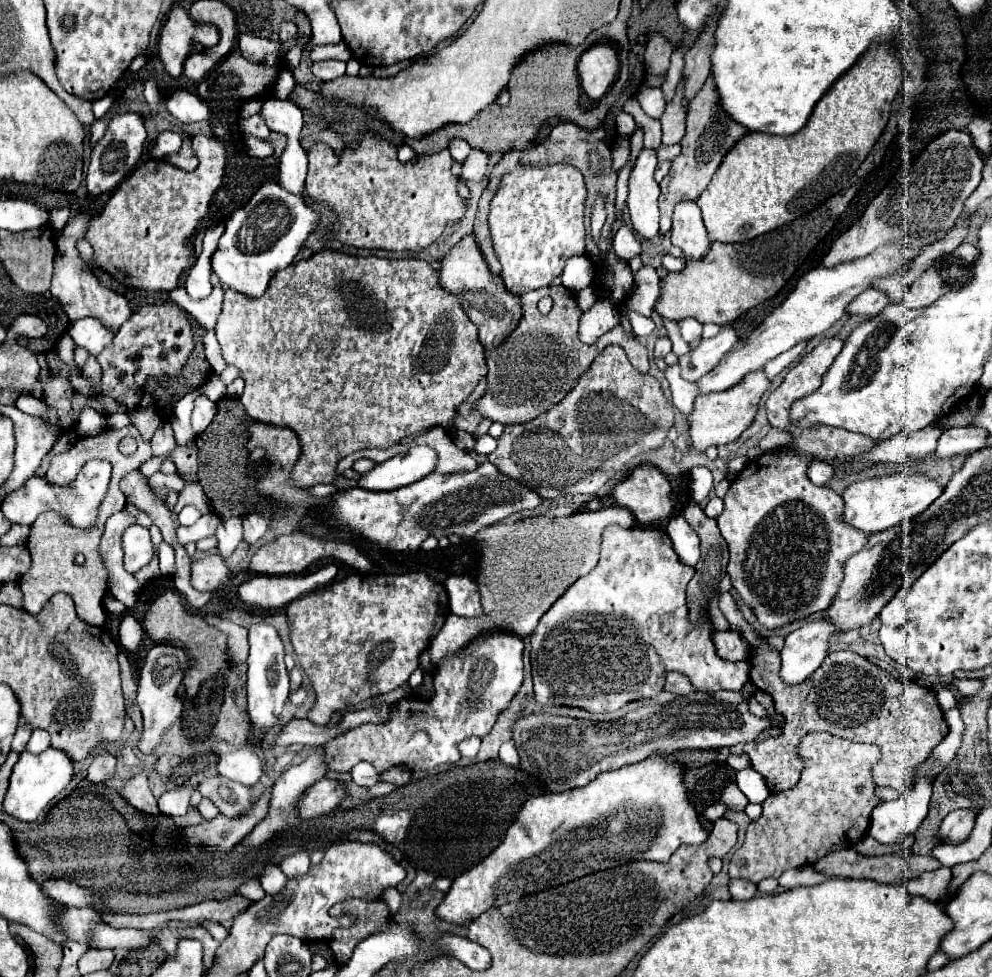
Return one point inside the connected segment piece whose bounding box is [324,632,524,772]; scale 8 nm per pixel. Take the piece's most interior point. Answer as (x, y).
(474, 685)

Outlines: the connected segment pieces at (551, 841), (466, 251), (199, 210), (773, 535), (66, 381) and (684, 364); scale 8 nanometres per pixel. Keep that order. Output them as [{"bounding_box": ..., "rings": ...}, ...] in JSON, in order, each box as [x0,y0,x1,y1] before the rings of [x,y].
[{"bounding_box":[438,754,708,924],"rings":[[[654,754],[654,758],[650,756],[626,768],[604,772],[584,788],[532,796],[506,830],[504,840],[482,862],[478,862],[478,866],[472,866],[454,880],[444,902],[438,906],[438,916],[464,924],[466,920],[478,918],[490,906],[502,906],[520,900],[528,892],[560,886],[598,870],[608,870],[634,860],[668,862],[678,846],[702,844],[706,838],[708,834],[700,826],[696,810],[688,802],[682,768],[672,756]]]},{"bounding_box":[438,236,522,348],"rings":[[[464,236],[454,248],[446,252],[446,256],[438,262],[440,264],[440,286],[450,294],[456,294],[462,302],[462,308],[470,316],[470,320],[478,326],[480,342],[486,348],[498,346],[518,324],[522,316],[520,298],[510,294],[504,286],[500,276],[494,276],[482,260],[482,254],[474,242],[474,236]]]},{"bounding_box":[84,136,224,292],"rings":[[[194,136],[194,150],[198,158],[194,172],[180,170],[166,160],[148,160],[116,188],[100,214],[90,216],[84,238],[94,248],[94,260],[84,262],[88,270],[102,268],[120,284],[138,290],[170,292],[178,286],[182,270],[194,264],[188,240],[208,213],[224,172],[224,146],[218,140]]]},{"bounding_box":[716,338,876,630],"rings":[[[826,338],[792,366],[784,382],[768,396],[768,422],[792,434],[794,442],[788,448],[770,450],[748,462],[732,482],[724,496],[724,512],[716,518],[728,542],[728,574],[732,588],[766,630],[778,630],[796,618],[808,618],[826,610],[842,582],[844,560],[856,554],[868,540],[866,534],[854,528],[850,530],[850,526],[842,522],[842,496],[830,488],[814,486],[808,478],[808,468],[812,462],[836,462],[840,464],[836,466],[836,474],[840,476],[864,472],[874,464],[852,464],[850,460],[870,452],[876,442],[842,428],[810,426],[810,430],[794,430],[794,426],[790,426],[790,406],[796,398],[804,398],[818,390],[822,376],[834,364],[842,348],[844,342],[840,338]]]},{"bounding_box":[44,304,194,430],"rings":[[[164,304],[164,306],[140,308],[136,314],[130,316],[126,324],[122,324],[112,344],[96,358],[102,366],[102,380],[96,386],[90,386],[86,382],[80,368],[72,370],[62,360],[58,370],[50,368],[52,382],[44,386],[44,394],[46,394],[44,402],[52,408],[52,412],[46,422],[66,430],[76,424],[80,408],[84,406],[90,406],[104,416],[110,416],[114,412],[136,410],[142,398],[142,388],[146,386],[146,380],[150,376],[162,378],[164,374],[176,376],[186,364],[186,358],[190,356],[192,348],[194,348],[192,328],[184,312],[180,310],[180,306]]]},{"bounding_box":[680,324,738,382],"rings":[[[726,324],[720,328],[720,332],[714,338],[704,338],[688,356],[680,356],[680,370],[682,378],[696,382],[700,376],[710,372],[724,354],[732,350],[732,346],[738,342],[736,330]]]}]

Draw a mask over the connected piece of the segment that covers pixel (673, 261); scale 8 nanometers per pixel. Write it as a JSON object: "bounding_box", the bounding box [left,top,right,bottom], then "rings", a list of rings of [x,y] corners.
{"bounding_box":[662,254,686,272],"rings":[[[664,254],[664,258],[662,258],[662,266],[664,266],[668,272],[680,272],[680,270],[684,268],[684,264],[686,264],[684,258],[674,258],[674,256],[670,256],[670,254]]]}

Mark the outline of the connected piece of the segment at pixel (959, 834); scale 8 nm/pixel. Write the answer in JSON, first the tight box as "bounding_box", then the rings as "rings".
{"bounding_box":[938,810,976,844],"rings":[[[974,810],[950,812],[938,828],[938,840],[946,842],[946,844],[962,844],[962,840],[966,840],[970,836],[970,832],[974,828],[974,820],[976,820]]]}

